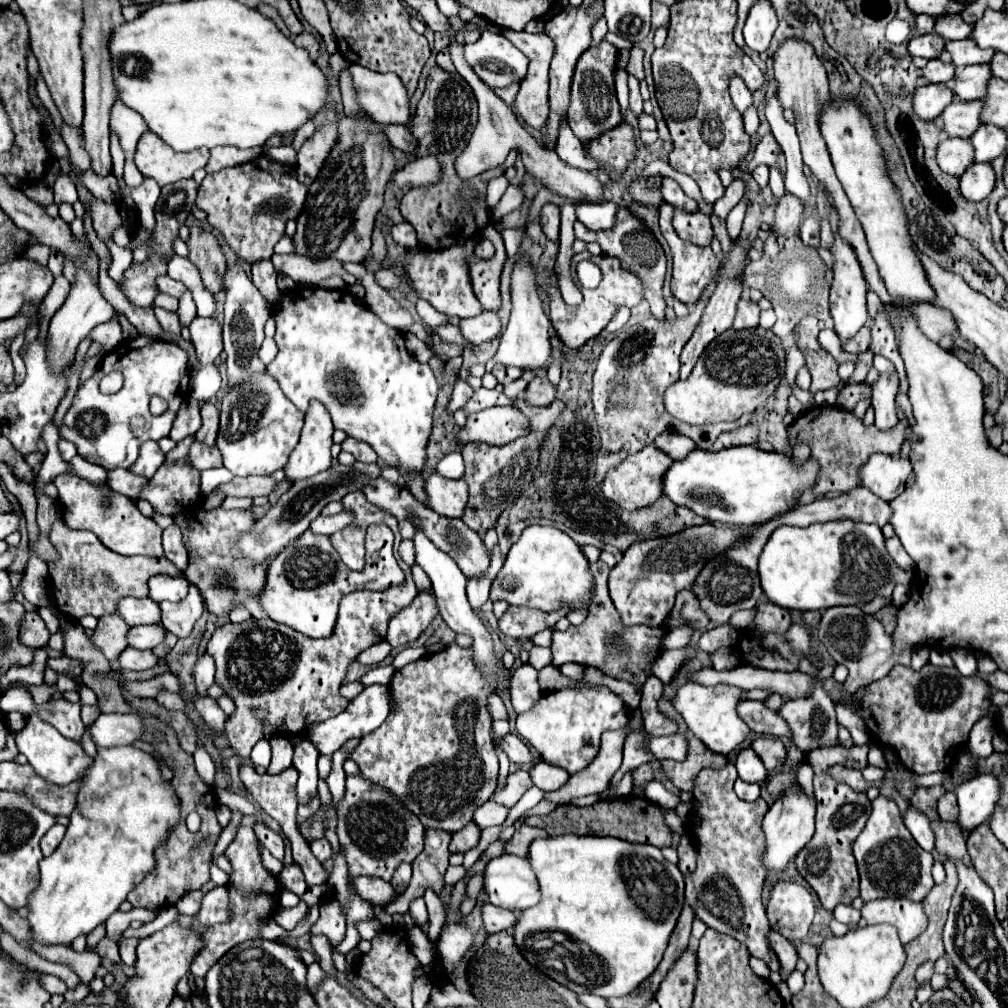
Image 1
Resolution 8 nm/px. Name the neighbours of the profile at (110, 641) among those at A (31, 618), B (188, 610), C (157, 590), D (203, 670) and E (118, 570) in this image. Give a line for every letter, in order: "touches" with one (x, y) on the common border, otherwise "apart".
A: apart
B: apart
C: apart
D: apart
E: touches (106, 615)

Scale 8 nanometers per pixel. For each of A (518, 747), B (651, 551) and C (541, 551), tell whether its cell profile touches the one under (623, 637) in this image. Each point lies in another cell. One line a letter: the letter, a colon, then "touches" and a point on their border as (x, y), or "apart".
A: apart
B: touches (617, 610)
C: touches (592, 583)

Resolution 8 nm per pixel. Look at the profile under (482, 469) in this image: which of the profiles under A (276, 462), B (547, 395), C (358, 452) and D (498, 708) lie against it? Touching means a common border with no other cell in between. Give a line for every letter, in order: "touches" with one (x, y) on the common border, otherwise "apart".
A: apart
B: touches (536, 406)
C: apart
D: apart

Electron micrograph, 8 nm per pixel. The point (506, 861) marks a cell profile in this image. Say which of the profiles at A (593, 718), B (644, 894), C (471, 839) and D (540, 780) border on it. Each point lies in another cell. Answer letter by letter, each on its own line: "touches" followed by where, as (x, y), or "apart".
A: apart
B: touches (538, 886)
C: apart
D: apart

